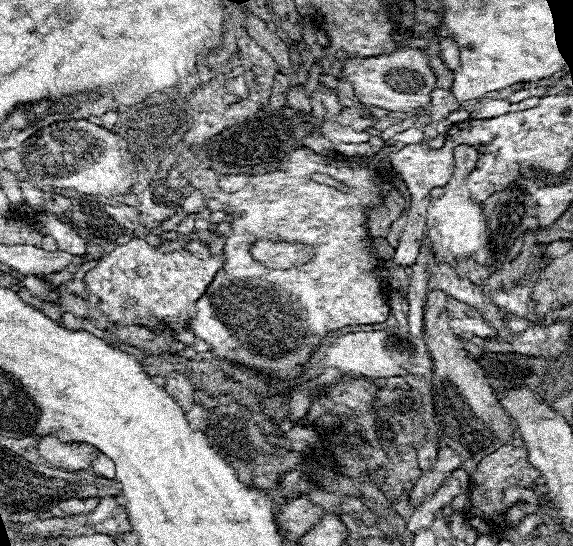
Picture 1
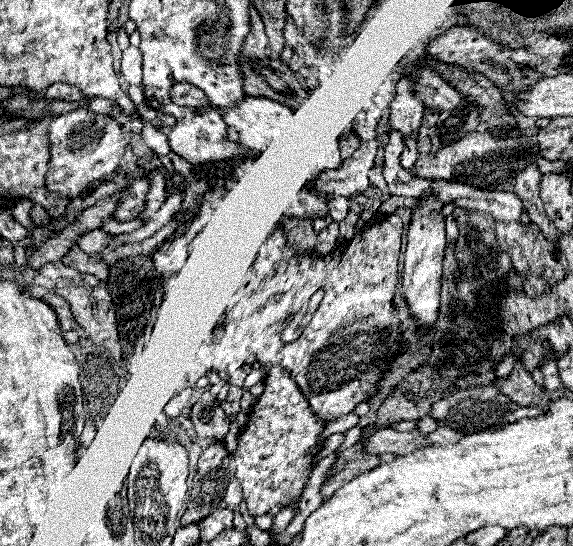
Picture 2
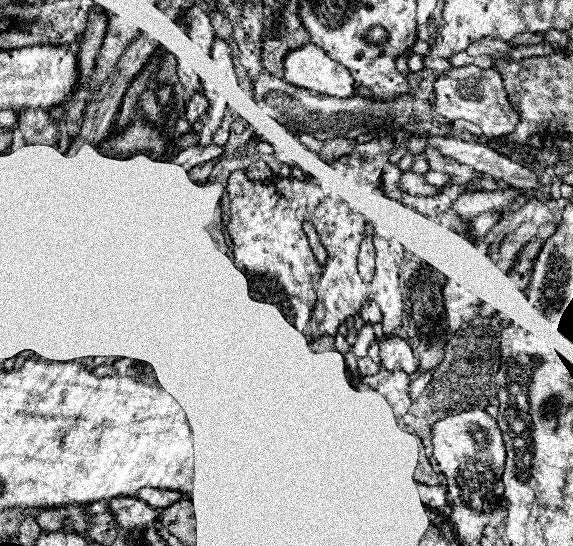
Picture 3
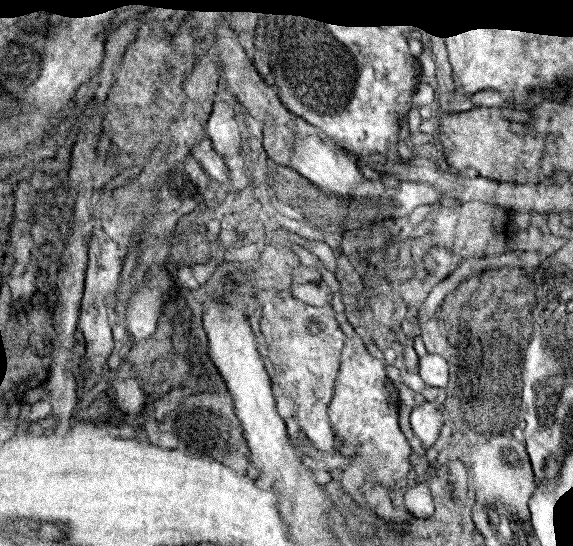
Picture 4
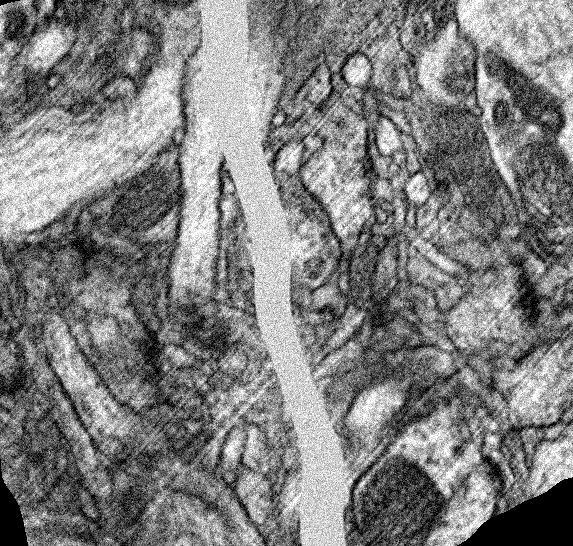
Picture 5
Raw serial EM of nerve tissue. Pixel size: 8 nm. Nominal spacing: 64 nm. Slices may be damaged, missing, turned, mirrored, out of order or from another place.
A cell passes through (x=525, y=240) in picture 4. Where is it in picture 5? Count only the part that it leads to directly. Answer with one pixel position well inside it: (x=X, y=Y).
(x=555, y=276)

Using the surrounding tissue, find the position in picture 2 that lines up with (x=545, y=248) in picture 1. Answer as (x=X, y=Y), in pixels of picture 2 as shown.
(x=287, y=46)

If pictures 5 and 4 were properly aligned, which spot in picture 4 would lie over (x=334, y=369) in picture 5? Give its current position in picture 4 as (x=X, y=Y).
(x=308, y=222)

